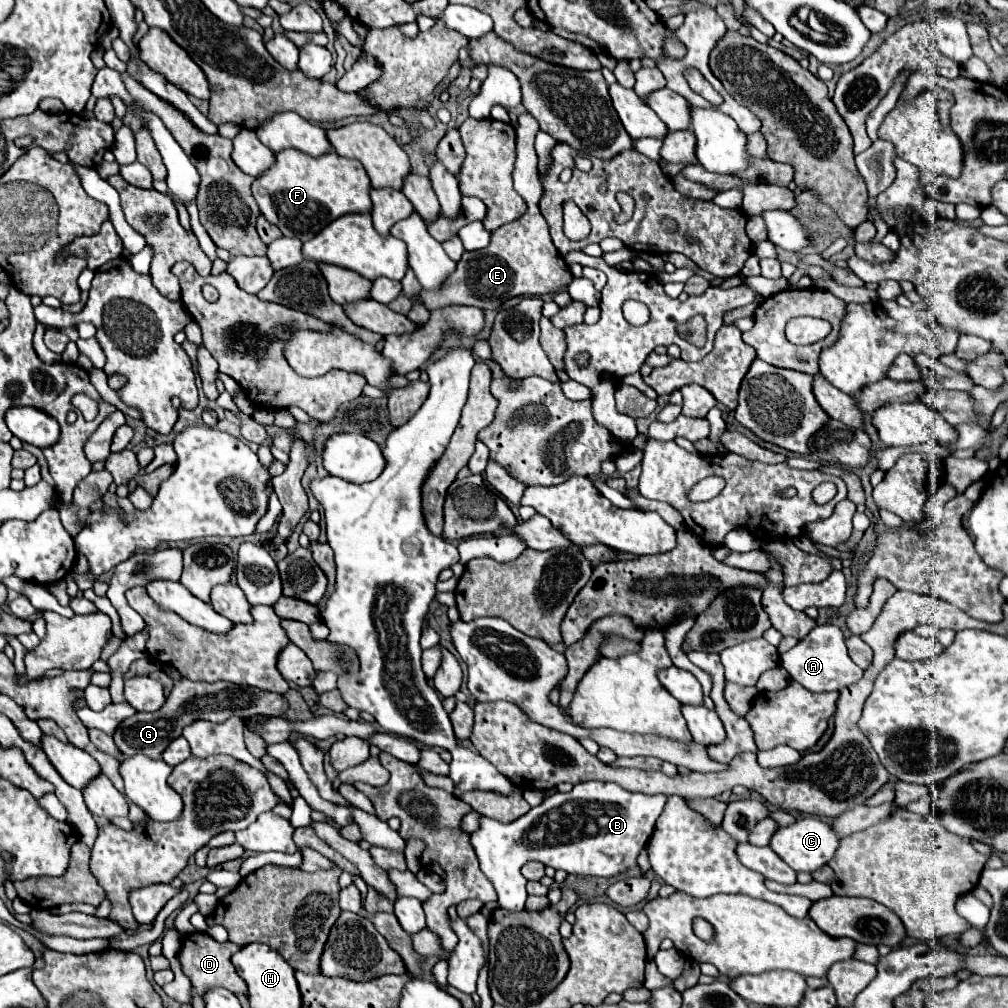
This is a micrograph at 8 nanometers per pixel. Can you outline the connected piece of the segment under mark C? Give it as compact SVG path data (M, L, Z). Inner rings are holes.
M802 817L796 819L792 825L778 827L770 839L770 849L774 849L774 853L780 855L794 871L814 873L816 869L826 865L828 859L832 859L838 849L838 837L836 833L832 833L832 827L818 817Z

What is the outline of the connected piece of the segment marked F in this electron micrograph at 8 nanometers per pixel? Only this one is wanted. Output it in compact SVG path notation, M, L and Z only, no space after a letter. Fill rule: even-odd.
M284 149L274 155L276 161L252 183L252 193L262 215L276 225L282 235L298 237L304 243L340 215L370 211L368 175L356 159L340 157L334 151L312 157L298 149Z

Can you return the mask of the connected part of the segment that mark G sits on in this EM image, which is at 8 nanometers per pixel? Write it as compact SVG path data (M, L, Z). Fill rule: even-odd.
M186 677L174 683L174 689L160 711L154 713L136 713L130 717L130 721L124 721L112 735L116 747L126 757L132 755L146 755L152 759L158 759L162 751L182 735L182 729L198 719L210 721L210 723L224 723L230 717L242 717L250 719L252 715L282 715L288 709L288 703L278 693L260 693L260 689L244 687L244 685L232 685L228 681L216 681L212 685L202 681L188 681Z

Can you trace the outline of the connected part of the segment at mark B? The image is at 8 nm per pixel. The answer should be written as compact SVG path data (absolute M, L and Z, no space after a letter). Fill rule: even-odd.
M584 781L574 785L570 793L556 793L552 797L546 797L542 805L530 809L526 815L512 823L500 823L480 815L480 827L470 833L470 845L476 851L482 873L492 881L498 893L500 907L508 911L522 911L526 903L526 879L522 877L520 869L524 863L540 861L545 866L561 869L566 873L612 877L620 871L636 867L636 857L652 837L656 819L660 817L664 805L666 795L632 793L610 781Z

